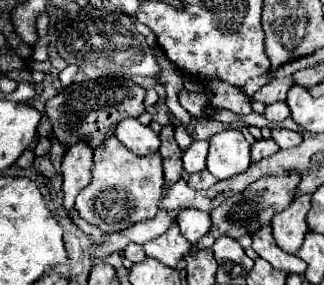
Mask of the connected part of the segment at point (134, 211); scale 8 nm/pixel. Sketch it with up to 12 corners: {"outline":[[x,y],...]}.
{"outline":[[95,150],[79,216],[113,234],[157,214],[159,152]]}

